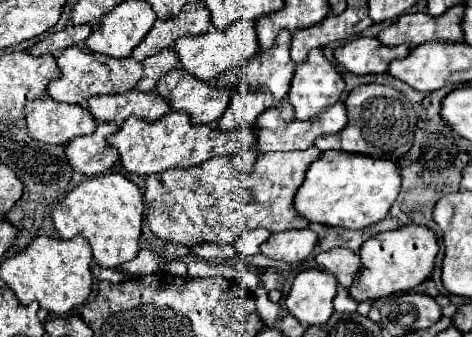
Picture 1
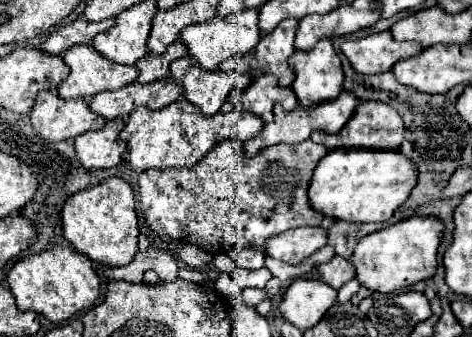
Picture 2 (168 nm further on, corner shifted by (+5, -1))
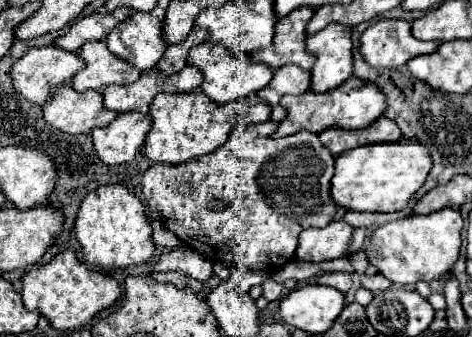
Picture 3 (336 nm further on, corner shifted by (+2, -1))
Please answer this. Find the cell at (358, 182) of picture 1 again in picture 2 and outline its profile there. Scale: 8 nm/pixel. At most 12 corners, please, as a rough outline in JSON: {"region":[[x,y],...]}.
{"region":[[328,150],[314,170],[314,210],[386,222],[416,168],[400,152]]}

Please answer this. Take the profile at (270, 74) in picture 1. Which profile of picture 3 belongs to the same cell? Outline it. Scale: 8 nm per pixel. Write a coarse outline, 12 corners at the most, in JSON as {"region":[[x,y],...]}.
{"region":[[297,8],[277,22],[273,44],[253,62],[273,68],[313,66],[305,52],[305,26],[313,8]]}

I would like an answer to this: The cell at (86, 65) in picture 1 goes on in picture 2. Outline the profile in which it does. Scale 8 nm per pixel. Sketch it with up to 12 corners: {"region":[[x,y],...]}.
{"region":[[92,46],[68,48],[70,68],[58,84],[64,100],[92,98],[138,78],[136,66],[114,64]]}

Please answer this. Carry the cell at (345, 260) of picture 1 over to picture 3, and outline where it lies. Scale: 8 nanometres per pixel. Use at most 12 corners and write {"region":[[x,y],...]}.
{"region":[[329,272],[317,278],[317,284],[333,286],[339,292],[351,288],[351,276]]}

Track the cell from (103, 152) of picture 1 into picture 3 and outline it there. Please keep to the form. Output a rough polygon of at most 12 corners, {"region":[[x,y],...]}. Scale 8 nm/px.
{"region":[[149,112],[119,114],[93,130],[103,164],[131,162],[147,132]]}

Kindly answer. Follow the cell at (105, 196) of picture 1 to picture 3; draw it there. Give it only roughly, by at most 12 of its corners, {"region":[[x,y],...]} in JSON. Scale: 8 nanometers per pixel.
{"region":[[123,184],[81,202],[87,264],[141,266],[155,254],[145,206]]}

